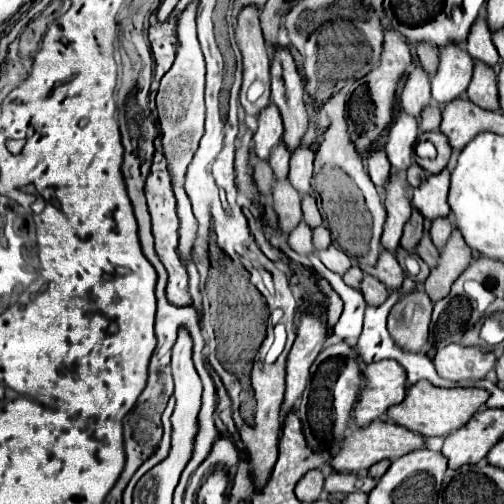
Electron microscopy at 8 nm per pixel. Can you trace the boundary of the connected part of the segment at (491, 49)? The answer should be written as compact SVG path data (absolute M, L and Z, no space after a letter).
M483 14L471 26L471 32L469 32L467 40L465 40L465 50L471 54L473 60L485 62L491 68L499 64L499 54L497 54L497 48L493 46L491 32L487 28L487 20L485 20Z

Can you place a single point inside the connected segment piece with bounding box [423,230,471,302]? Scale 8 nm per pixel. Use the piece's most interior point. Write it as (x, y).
(456, 255)

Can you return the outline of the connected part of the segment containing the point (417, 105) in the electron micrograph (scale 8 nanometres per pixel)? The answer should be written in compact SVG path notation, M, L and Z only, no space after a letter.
M415 66L407 72L407 84L399 96L399 104L403 112L409 112L409 116L415 116L419 120L425 104L431 104L431 86L429 76L423 72L421 66Z

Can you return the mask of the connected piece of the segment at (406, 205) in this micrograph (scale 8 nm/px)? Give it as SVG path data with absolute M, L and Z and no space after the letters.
M391 174L385 192L387 192L387 196L385 196L387 220L383 226L381 244L387 252L395 254L399 248L399 238L403 232L403 226L407 224L407 220L411 216L411 198L405 190L405 180L399 174Z

